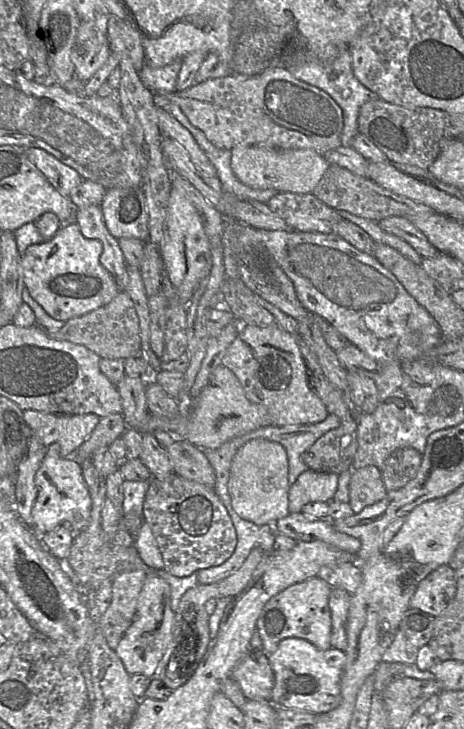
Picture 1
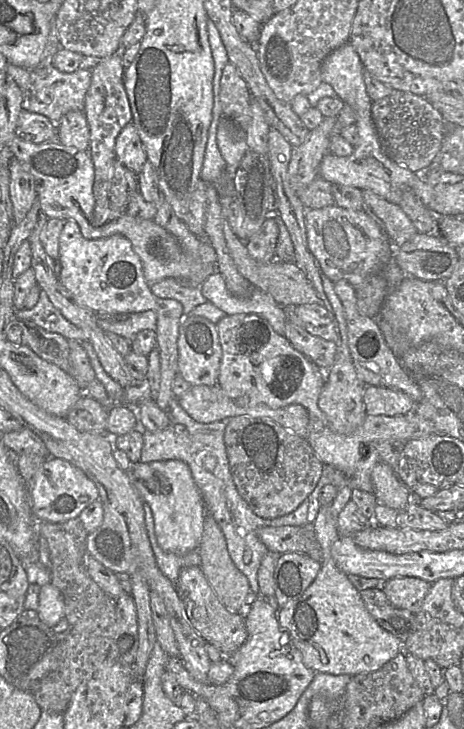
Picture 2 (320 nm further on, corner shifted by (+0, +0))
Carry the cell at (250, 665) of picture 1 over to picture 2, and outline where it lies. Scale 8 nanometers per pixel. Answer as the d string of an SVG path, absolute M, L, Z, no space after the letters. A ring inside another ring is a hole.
M200 566L183 568L175 584L193 628L206 643L212 644L225 658L231 659L247 641L248 632L245 617L240 613L228 611L221 604Z

